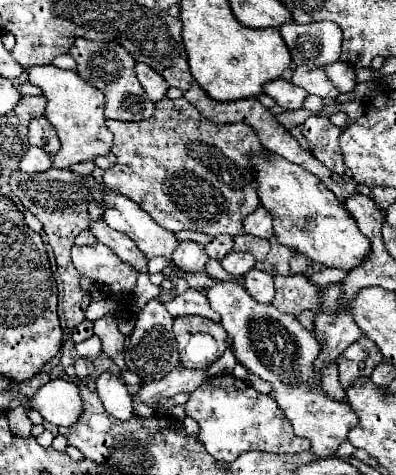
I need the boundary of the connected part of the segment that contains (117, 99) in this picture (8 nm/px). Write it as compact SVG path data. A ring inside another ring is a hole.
M76 39L70 57L78 63L76 73L88 81L90 85L98 87L106 97L106 119L118 119L118 121L144 121L154 113L154 103L148 103L148 97L142 89L142 85L136 81L136 61L124 49L122 45L116 45L116 41L88 41L88 39Z

